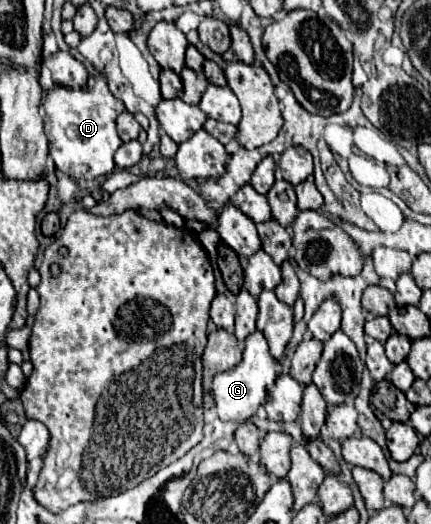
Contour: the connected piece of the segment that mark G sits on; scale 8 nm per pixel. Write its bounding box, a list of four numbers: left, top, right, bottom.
[214,332,278,422]

